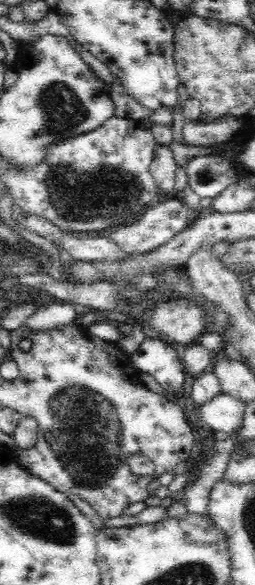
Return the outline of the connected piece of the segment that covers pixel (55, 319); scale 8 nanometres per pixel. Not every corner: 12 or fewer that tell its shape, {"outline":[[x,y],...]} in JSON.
{"outline":[[55,301],[29,316],[32,330],[70,324],[81,310],[72,302]]}

